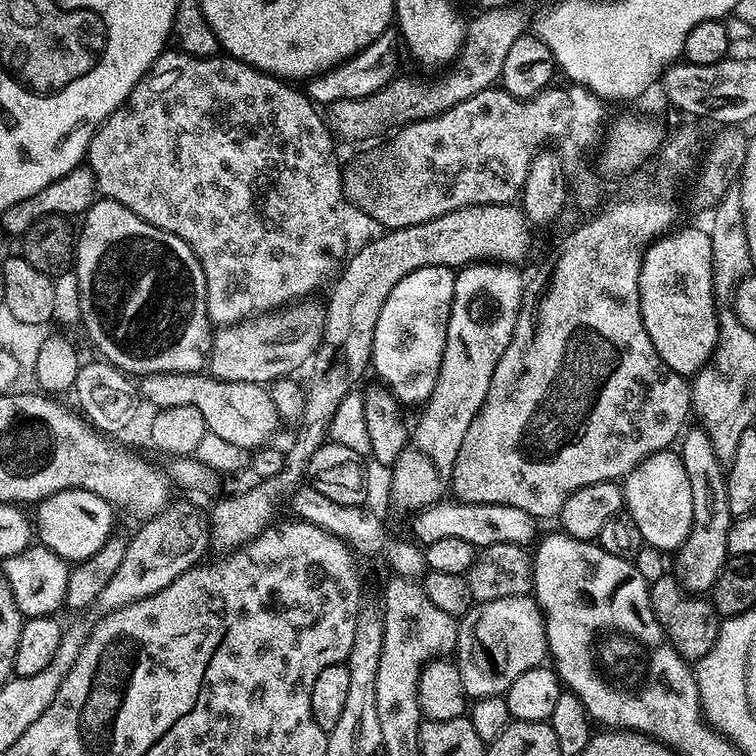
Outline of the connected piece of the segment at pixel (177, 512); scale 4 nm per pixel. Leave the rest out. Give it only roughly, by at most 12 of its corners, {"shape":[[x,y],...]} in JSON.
{"shape":[[173,499],[128,540],[98,594],[112,612],[205,559],[210,516]]}

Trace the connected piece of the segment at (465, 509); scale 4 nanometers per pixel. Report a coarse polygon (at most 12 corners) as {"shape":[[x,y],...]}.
{"shape":[[429,504],[415,517],[425,545],[463,538],[479,550],[528,546],[537,517],[518,506]]}

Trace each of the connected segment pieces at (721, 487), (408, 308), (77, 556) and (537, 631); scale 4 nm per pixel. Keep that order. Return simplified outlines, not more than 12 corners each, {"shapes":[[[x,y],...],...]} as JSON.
{"shapes":[[[703,428],[678,451],[694,518],[674,553],[685,592],[711,593],[730,559],[725,465]],[[414,270],[386,298],[371,367],[401,405],[438,382],[456,272]],[[67,488],[35,505],[43,547],[69,562],[113,535],[113,505]],[[535,597],[473,605],[454,649],[471,699],[547,659]]]}

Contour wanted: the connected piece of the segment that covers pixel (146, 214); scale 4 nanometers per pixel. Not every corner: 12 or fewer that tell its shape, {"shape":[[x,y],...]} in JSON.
{"shape":[[165,50],[106,118],[101,197],[177,235],[213,325],[348,244],[299,87]]}

